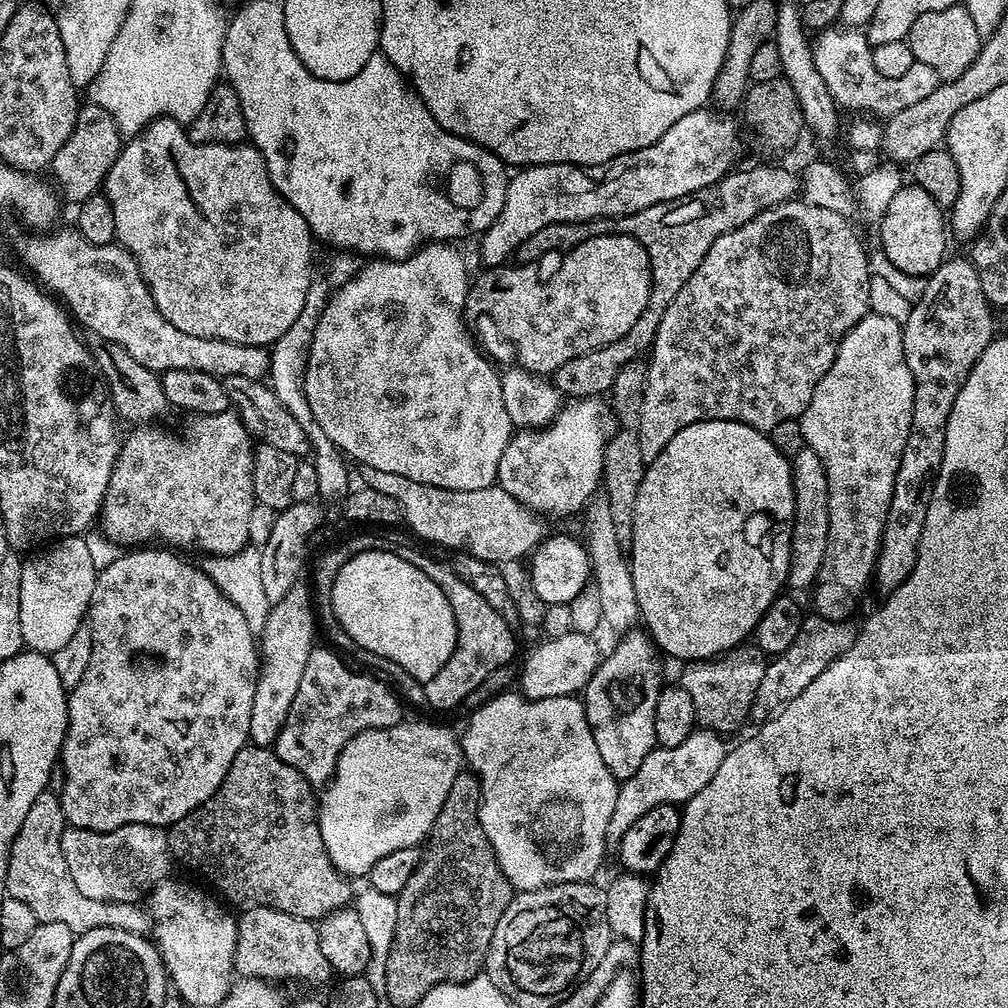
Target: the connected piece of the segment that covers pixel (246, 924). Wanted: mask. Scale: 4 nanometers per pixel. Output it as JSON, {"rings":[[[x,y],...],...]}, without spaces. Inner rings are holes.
{"rings":[[[245,908],[236,922],[234,972],[237,977],[281,982],[280,980],[313,980],[320,984],[330,969],[322,945],[318,942],[318,927],[313,921],[294,918],[273,908]]]}

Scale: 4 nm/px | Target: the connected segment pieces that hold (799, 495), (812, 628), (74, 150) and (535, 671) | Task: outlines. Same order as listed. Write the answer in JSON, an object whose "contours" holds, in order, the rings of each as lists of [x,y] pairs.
{"contours":[[[[804,447],[802,451],[791,457],[792,481],[794,482],[794,502],[796,503],[796,521],[792,531],[792,561],[794,562],[794,590],[811,589],[822,570],[822,562],[826,558],[826,542],[830,534],[830,490],[826,482],[826,470],[822,466],[822,458],[814,454],[814,450]]],[[[817,614],[805,615],[802,630],[798,630],[798,638],[781,656],[769,659],[766,674],[762,674],[762,682],[758,686],[758,694],[754,698],[754,706],[750,717],[753,725],[759,726],[777,716],[822,670],[826,670],[839,656],[846,654],[856,641],[857,625],[845,620],[831,620]]],[[[91,102],[81,105],[77,114],[77,122],[64,146],[54,156],[50,172],[53,172],[61,195],[79,204],[86,198],[95,195],[104,183],[110,166],[117,160],[122,147],[122,137],[114,118],[102,107]]],[[[573,631],[541,639],[541,644],[529,654],[528,661],[520,672],[519,691],[529,700],[579,693],[590,682],[602,659],[602,651],[600,652],[599,646],[592,639],[591,635]]]]}

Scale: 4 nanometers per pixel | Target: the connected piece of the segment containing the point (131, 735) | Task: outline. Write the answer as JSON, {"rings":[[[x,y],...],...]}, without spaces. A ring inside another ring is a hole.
{"rings":[[[140,546],[125,551],[110,566],[99,569],[94,582],[93,596],[88,604],[86,627],[92,631],[92,649],[88,675],[82,685],[84,712],[75,713],[76,765],[68,772],[68,785],[59,793],[65,821],[73,828],[113,832],[131,824],[171,826],[195,808],[201,808],[222,786],[222,778],[230,770],[238,750],[249,743],[250,710],[254,710],[256,679],[260,677],[258,640],[246,626],[246,618],[230,598],[218,590],[216,583],[205,574],[203,567],[187,564],[175,551],[164,546]]]}

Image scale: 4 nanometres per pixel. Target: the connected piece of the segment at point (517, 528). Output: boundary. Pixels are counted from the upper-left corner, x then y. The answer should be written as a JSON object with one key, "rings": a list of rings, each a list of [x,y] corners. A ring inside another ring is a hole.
{"rings":[[[361,467],[359,471],[364,479],[361,481],[367,487],[398,502],[403,523],[408,523],[409,530],[432,544],[441,544],[456,552],[468,552],[474,558],[499,565],[503,552],[535,549],[546,535],[545,521],[531,508],[518,502],[518,498],[506,494],[497,483],[482,490],[446,490],[442,486],[414,482],[414,478],[402,478],[402,474],[386,474],[386,470]]]}

